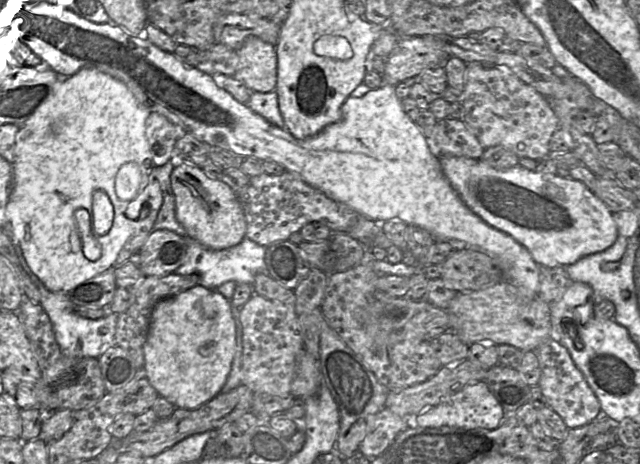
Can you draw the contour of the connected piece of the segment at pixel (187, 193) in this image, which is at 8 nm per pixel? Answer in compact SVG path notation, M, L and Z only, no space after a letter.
M175 155L169 161L174 166L170 183L175 198L175 215L187 235L213 250L227 249L239 244L246 237L246 220L236 193L227 184L208 176L202 168L196 165L176 161Z

